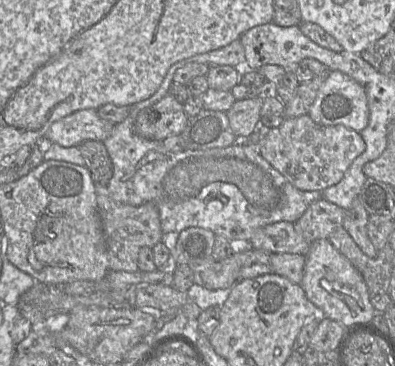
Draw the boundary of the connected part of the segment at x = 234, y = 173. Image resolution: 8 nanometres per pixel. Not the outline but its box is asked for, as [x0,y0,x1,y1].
[102,39,322,247]

